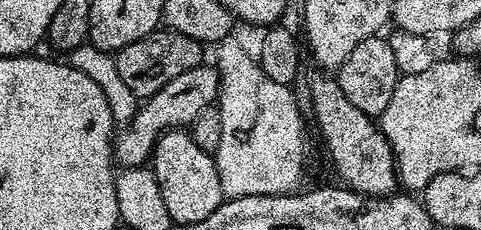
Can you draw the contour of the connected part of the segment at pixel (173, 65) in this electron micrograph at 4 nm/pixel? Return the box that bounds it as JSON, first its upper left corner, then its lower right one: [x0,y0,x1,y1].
[114,28,205,100]

